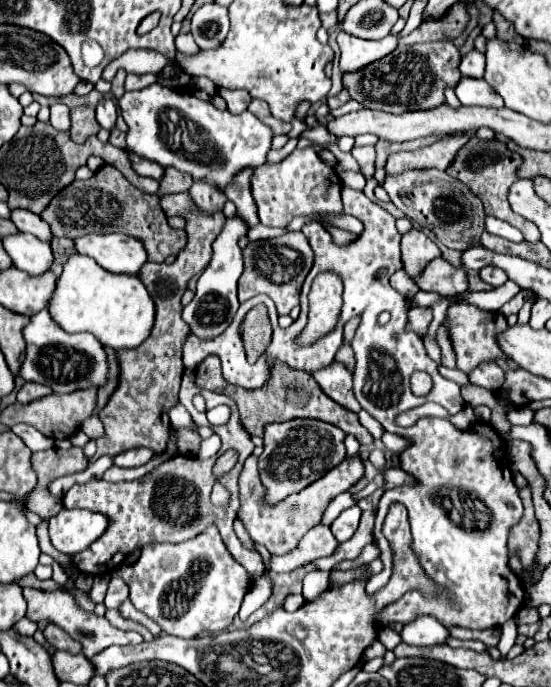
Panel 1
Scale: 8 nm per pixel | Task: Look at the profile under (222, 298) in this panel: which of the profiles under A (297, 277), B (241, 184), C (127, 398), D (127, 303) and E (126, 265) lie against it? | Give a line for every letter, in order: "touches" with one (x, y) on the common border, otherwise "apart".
A: touches (240, 276)
B: touches (243, 219)
C: touches (212, 248)
D: apart
E: apart

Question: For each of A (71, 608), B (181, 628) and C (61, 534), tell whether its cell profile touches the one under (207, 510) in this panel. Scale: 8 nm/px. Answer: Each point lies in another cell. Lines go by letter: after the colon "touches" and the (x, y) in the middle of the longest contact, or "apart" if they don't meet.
A: apart
B: touches (199, 534)
C: touches (94, 511)

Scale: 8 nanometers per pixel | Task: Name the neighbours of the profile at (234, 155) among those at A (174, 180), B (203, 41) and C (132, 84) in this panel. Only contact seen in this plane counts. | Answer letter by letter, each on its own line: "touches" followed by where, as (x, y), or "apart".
A: touches (181, 171)
B: apart
C: touches (142, 88)

